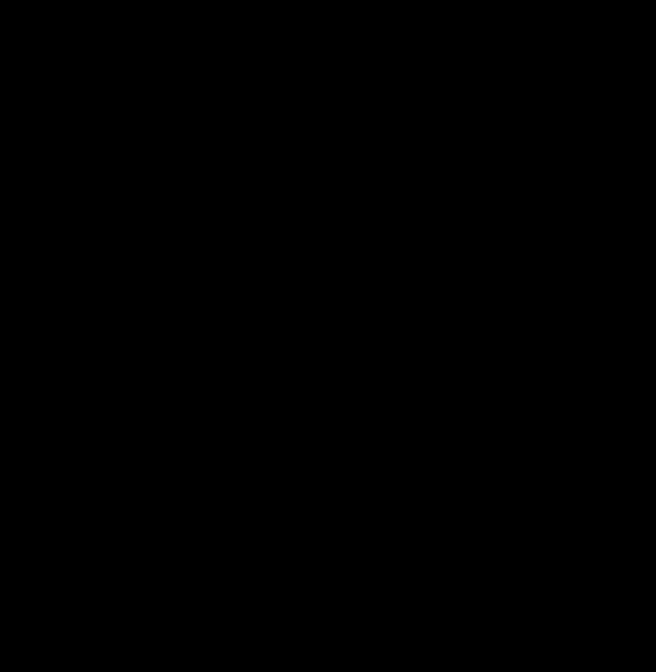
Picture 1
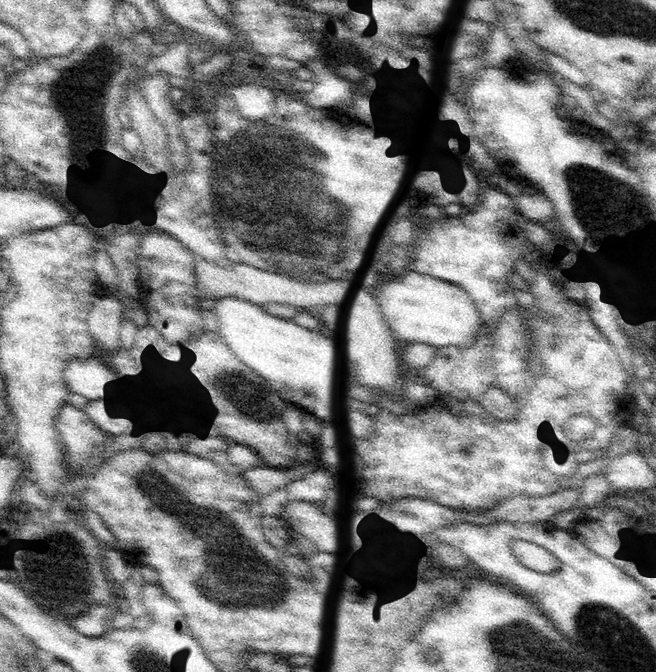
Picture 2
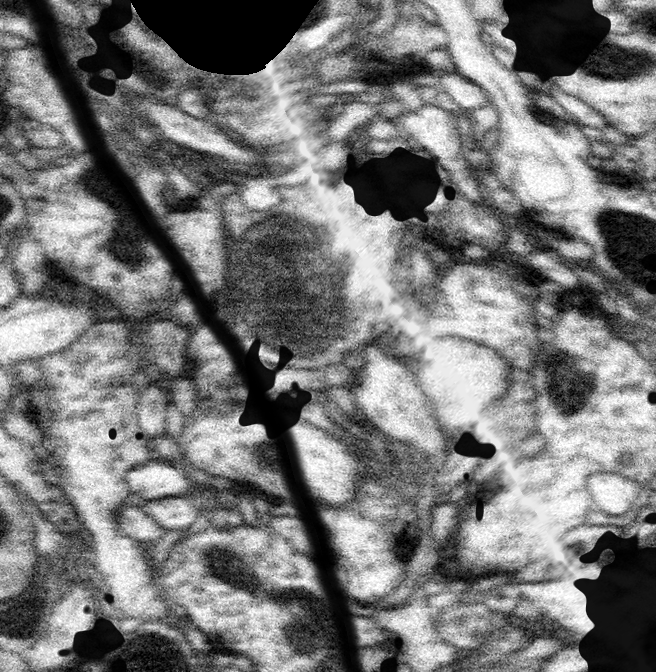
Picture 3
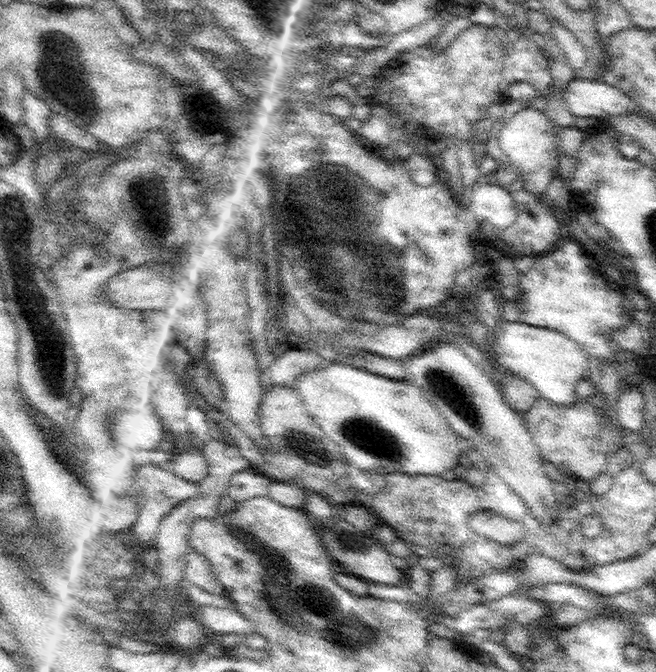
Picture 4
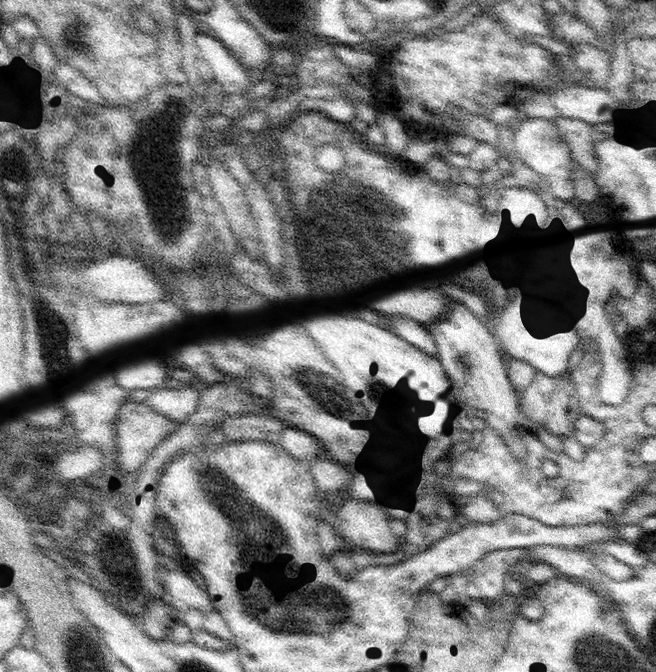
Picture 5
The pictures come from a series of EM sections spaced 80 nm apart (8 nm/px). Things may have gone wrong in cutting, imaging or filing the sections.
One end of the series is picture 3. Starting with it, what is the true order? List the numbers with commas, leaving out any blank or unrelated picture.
3, 2, 5, 4

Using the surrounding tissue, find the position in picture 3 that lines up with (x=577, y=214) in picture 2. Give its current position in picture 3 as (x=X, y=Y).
(x=608, y=257)

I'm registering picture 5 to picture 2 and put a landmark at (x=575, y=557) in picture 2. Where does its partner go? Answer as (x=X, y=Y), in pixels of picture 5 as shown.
(x=646, y=567)

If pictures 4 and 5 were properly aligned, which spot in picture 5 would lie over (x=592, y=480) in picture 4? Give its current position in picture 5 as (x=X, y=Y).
(x=569, y=449)

